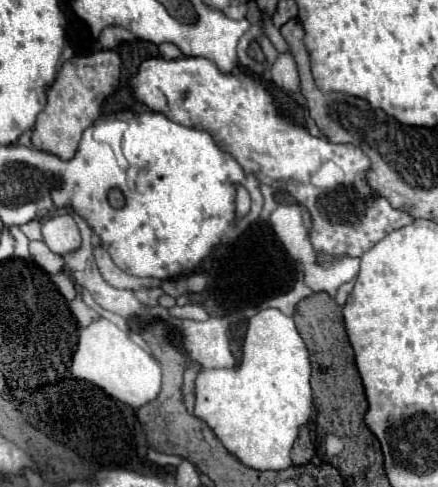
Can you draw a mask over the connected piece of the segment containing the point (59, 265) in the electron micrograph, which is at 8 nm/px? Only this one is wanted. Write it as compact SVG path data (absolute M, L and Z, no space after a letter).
M31 241L29 251L33 255L33 259L37 261L39 267L43 267L49 275L57 275L61 271L65 271L65 259L57 253L53 253L43 241Z

